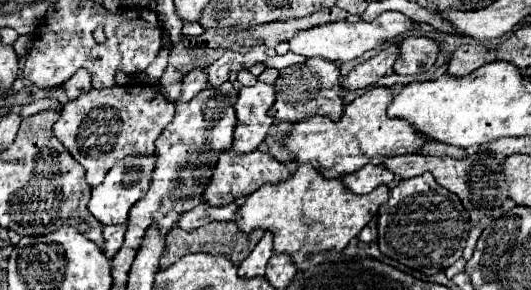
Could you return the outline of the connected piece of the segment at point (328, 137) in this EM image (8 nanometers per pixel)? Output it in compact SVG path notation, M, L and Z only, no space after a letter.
M367 88L359 98L345 106L337 122L325 120L325 116L313 116L309 120L305 118L287 132L283 142L297 164L311 164L323 178L341 178L343 174L363 168L365 164L381 164L381 160L389 156L413 154L417 148L427 144L427 140L413 132L405 120L391 120L387 116L391 98L391 88Z

